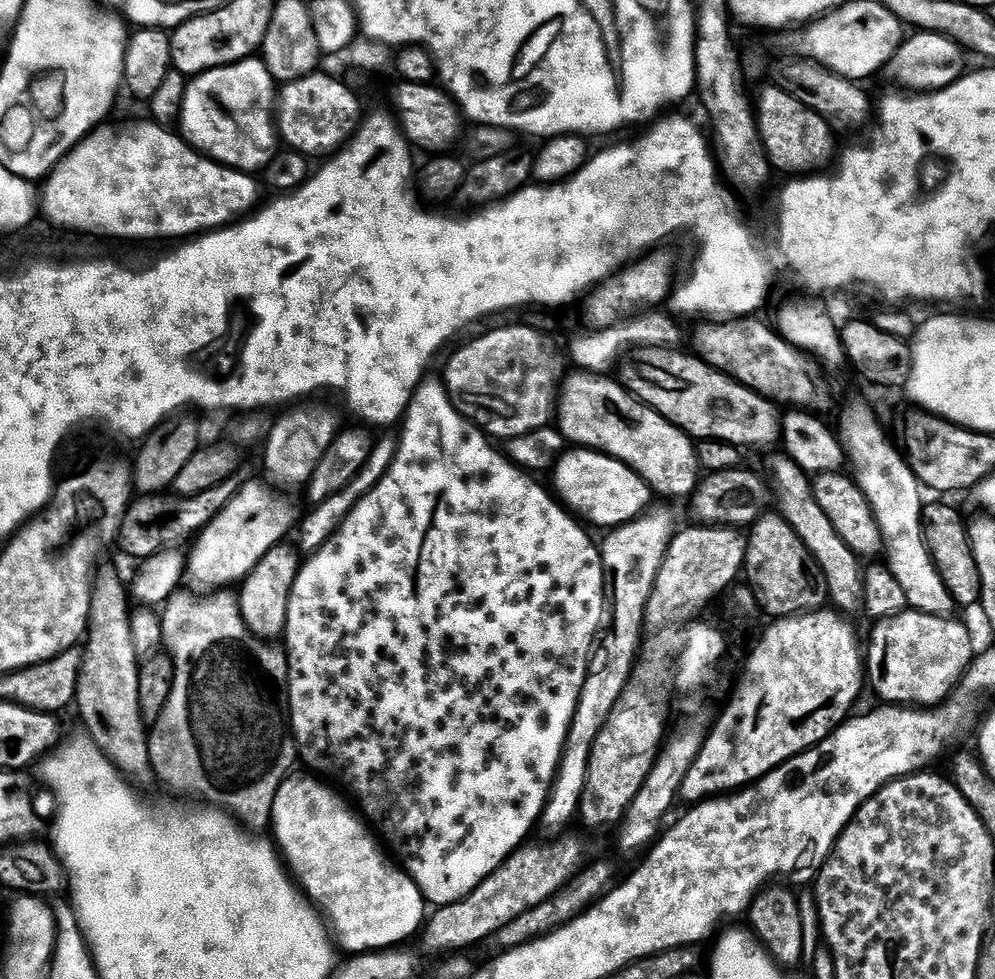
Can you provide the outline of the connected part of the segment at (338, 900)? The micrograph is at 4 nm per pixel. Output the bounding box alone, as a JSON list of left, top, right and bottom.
[270,774,426,954]

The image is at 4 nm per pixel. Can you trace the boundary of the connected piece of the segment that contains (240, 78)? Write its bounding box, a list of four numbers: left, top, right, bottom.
[178,59,278,174]

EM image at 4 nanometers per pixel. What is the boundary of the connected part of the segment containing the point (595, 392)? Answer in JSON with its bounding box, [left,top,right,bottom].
[554,370,698,462]

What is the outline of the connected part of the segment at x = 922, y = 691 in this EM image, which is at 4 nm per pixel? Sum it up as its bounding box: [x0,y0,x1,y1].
[866,610,974,706]

